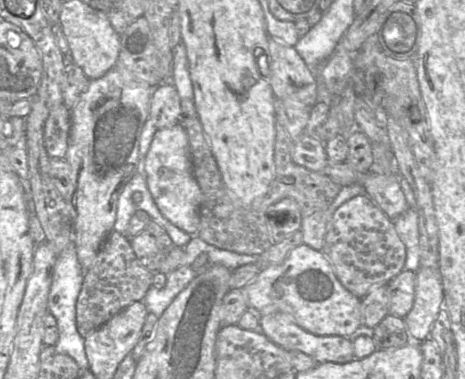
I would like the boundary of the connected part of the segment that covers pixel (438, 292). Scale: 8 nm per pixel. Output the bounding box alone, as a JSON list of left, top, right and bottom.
[404,267,444,343]

